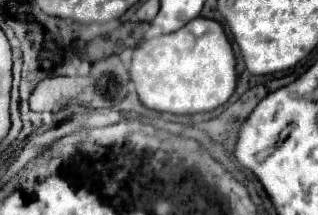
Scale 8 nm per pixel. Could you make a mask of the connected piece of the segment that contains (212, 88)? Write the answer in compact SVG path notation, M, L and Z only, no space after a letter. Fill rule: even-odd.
M198 16L180 28L180 32L164 34L140 44L132 56L130 80L146 108L170 114L196 114L210 112L232 96L236 86L234 66L234 52L222 26Z

